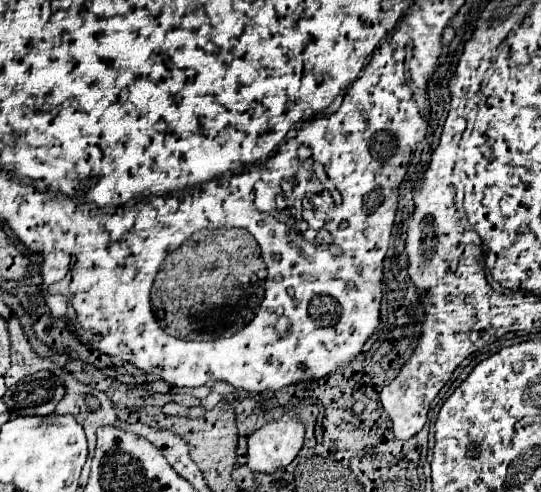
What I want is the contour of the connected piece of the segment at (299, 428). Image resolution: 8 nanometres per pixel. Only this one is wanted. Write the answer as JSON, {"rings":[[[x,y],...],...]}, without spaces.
{"rings":[[[293,416],[267,422],[249,436],[247,466],[253,472],[273,474],[285,468],[303,446],[305,428]]]}

